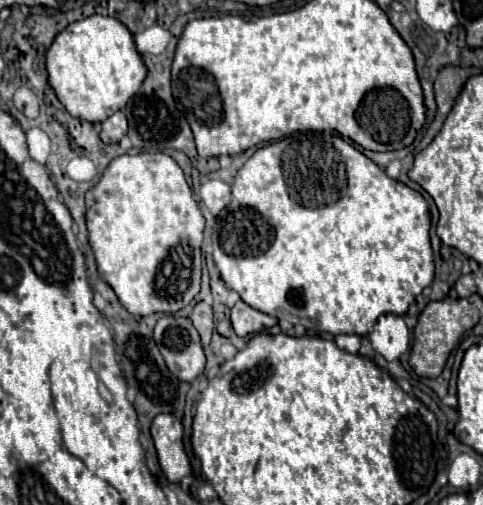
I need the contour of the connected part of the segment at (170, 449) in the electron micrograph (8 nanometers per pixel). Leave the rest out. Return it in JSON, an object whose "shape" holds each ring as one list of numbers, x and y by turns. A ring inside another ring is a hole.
{"shape":[[157,414,151,424,151,436,161,470,169,482,179,482,183,476,191,474,189,458,183,450,183,426,173,414]]}

